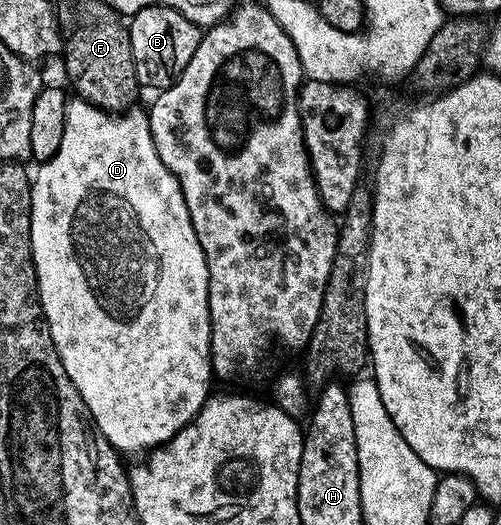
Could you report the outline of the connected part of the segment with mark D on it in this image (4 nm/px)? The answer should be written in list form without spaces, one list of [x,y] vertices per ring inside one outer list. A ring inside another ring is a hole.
[[[71,99],[66,105],[64,138],[60,138],[60,150],[56,150],[52,159],[41,161],[37,167],[38,173],[33,173],[30,186],[30,241],[42,315],[46,318],[46,325],[50,327],[56,354],[60,354],[60,362],[68,378],[72,378],[72,386],[76,386],[80,398],[84,398],[84,406],[88,406],[90,419],[114,449],[122,454],[153,450],[168,443],[181,428],[185,428],[212,392],[208,262],[204,258],[200,238],[196,238],[184,194],[168,166],[160,162],[160,154],[150,133],[150,117],[143,109],[141,112],[138,106],[131,106],[126,111],[115,114],[92,106],[86,100]]]

